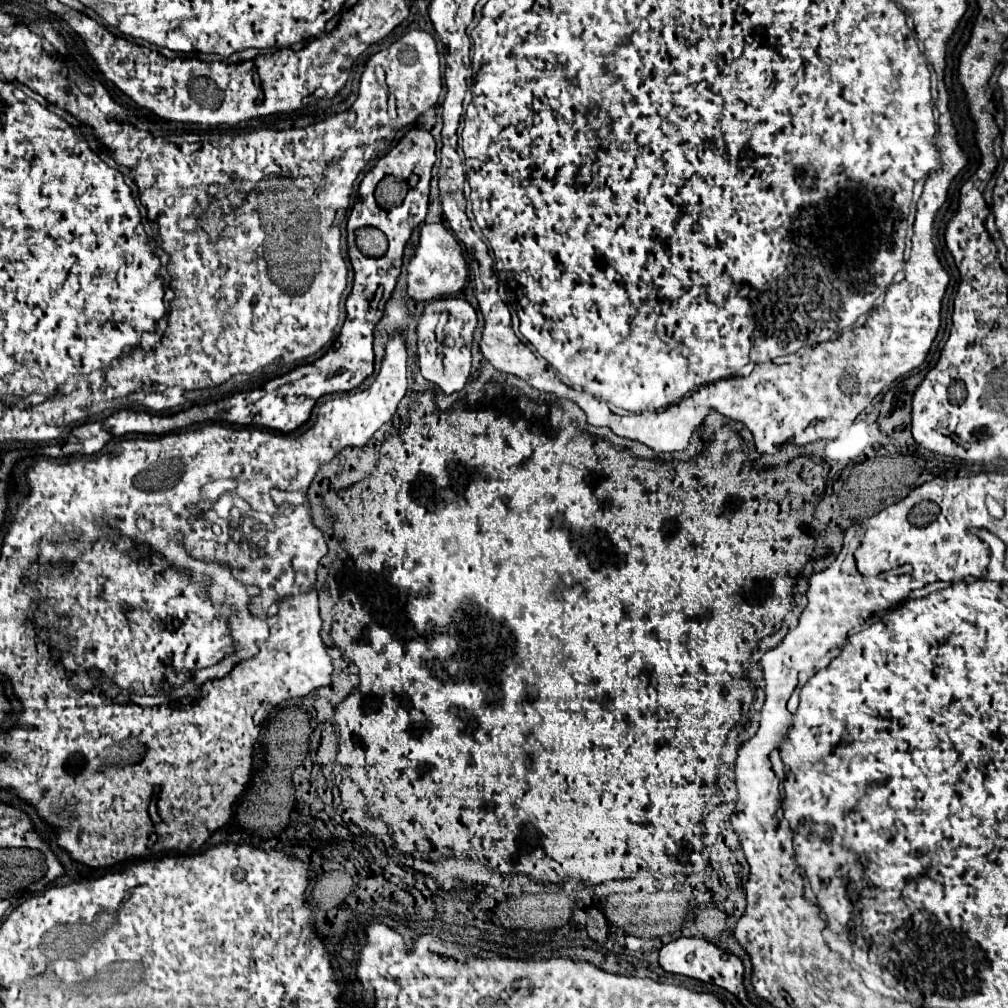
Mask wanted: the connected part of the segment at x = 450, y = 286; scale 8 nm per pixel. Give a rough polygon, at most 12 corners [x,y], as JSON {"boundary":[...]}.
{"boundary":[[424,225],[406,293],[426,301],[460,291],[466,261],[444,225]]}

